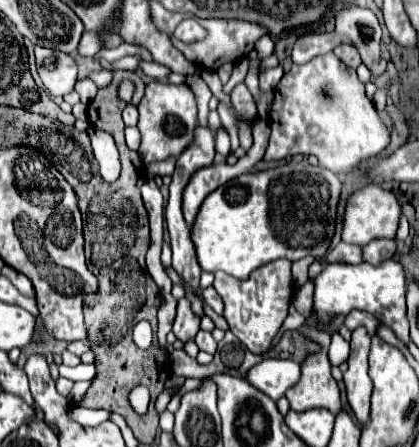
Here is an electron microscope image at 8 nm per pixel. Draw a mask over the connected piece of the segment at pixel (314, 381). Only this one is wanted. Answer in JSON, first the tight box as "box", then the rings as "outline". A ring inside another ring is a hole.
{"box":[285,349,339,413],"outline":[[[319,349],[303,359],[301,377],[291,389],[287,389],[285,397],[289,399],[293,411],[325,407],[333,413],[339,413],[339,387],[331,375],[327,349]]]}

